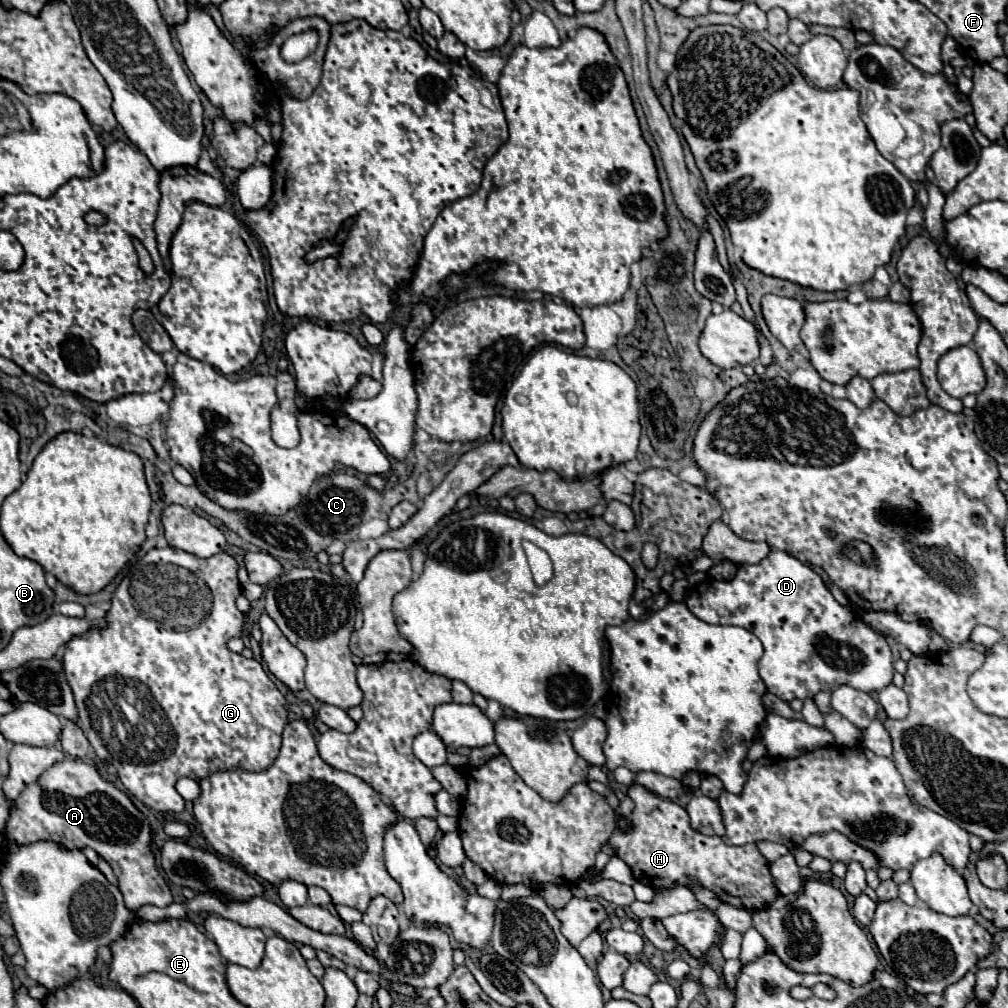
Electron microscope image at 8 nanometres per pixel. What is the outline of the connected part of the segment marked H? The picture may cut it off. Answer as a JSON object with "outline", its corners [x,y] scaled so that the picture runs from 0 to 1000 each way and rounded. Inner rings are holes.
{"outline":[[[633,778],[625,780],[623,790],[631,798],[629,806],[623,810],[629,821],[617,829],[605,829],[603,837],[609,841],[609,847],[625,859],[625,863],[635,863],[641,869],[637,871],[639,875],[653,883],[694,877],[708,885],[714,895],[738,903],[756,903],[770,895],[774,887],[768,879],[764,857],[750,837],[722,839],[714,829],[696,829],[694,825],[688,825],[677,800],[649,790],[647,786],[641,786],[641,782],[633,782]]]}

